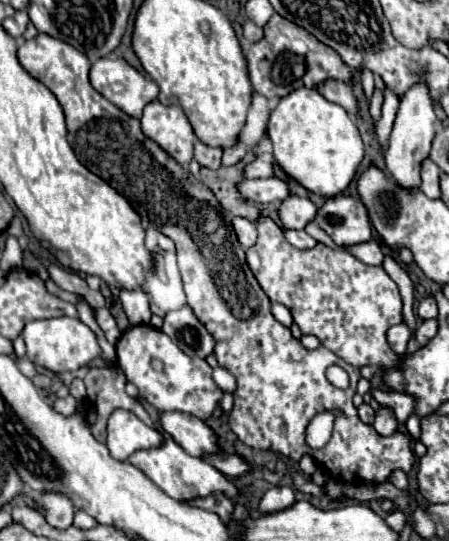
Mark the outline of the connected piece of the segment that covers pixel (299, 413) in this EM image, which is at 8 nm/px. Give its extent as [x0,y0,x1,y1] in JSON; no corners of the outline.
[18,34,416,482]

